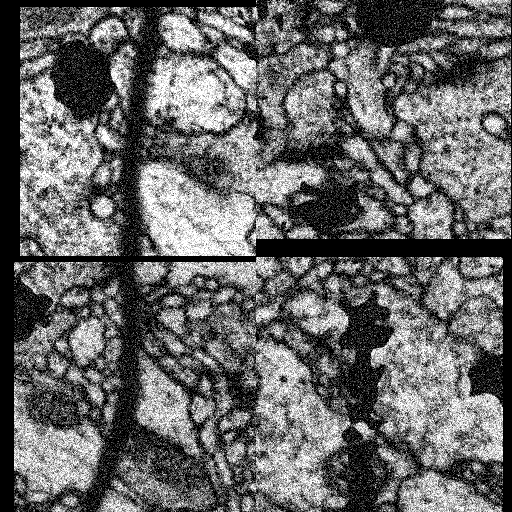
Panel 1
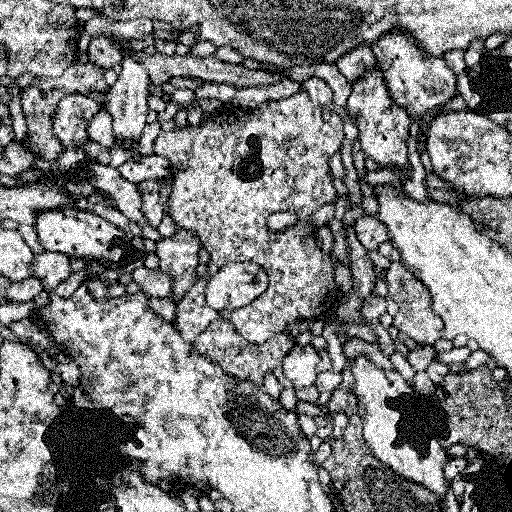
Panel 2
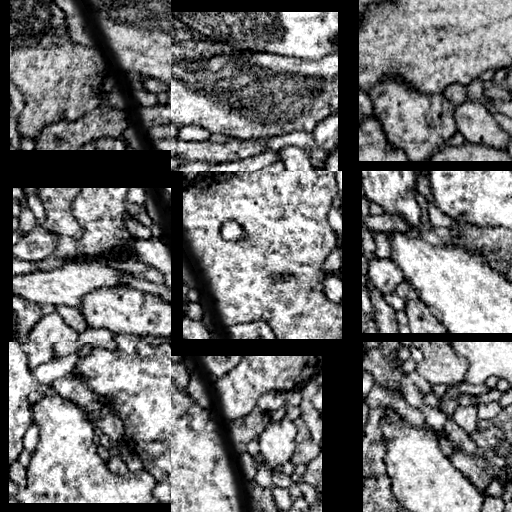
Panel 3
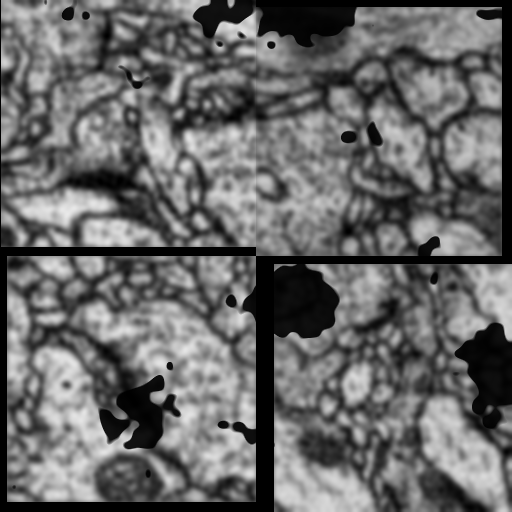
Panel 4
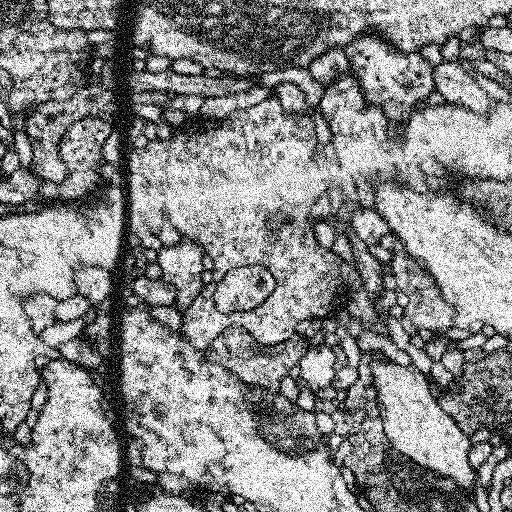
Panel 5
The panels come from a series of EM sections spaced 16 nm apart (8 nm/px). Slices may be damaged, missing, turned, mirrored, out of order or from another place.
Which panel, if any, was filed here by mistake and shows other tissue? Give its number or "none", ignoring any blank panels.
none

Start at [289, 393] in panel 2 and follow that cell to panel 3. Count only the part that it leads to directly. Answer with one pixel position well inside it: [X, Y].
[264, 479]

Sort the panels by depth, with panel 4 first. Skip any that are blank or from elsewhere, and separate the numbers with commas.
4, 1, 3, 5, 2

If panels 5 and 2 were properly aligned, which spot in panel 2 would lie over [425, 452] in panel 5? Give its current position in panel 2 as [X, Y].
[402, 461]

